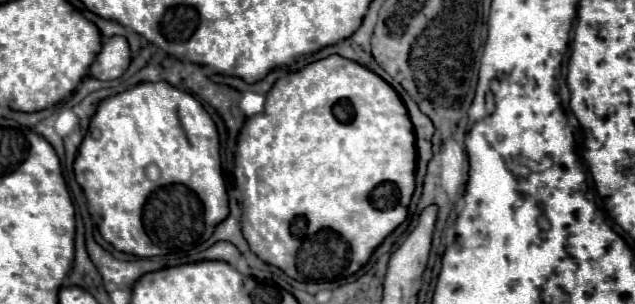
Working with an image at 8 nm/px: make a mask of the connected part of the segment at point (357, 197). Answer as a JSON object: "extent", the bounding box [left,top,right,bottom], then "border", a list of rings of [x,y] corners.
{"extent":[230,56,415,282],"border":[[[327,56],[305,66],[299,72],[279,78],[265,100],[263,112],[247,118],[237,140],[234,188],[230,193],[235,195],[243,212],[241,228],[251,252],[255,252],[263,262],[281,268],[289,278],[299,282],[323,282],[323,278],[325,282],[333,282],[355,274],[369,262],[373,250],[407,218],[407,206],[415,190],[415,156],[415,132],[407,108],[403,106],[397,92],[369,68],[341,56]]]}

